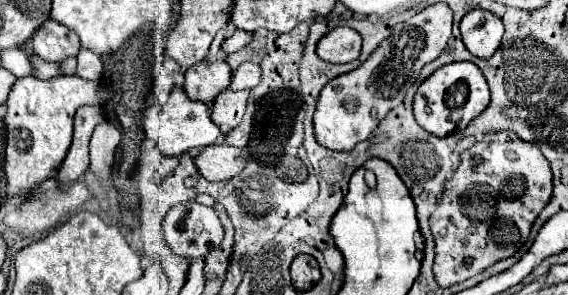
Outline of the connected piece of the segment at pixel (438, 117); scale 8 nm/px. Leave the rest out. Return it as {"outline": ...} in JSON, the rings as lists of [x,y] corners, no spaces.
{"outline":[[[452,62],[438,68],[418,86],[414,96],[414,118],[426,132],[444,138],[456,130],[464,130],[476,116],[486,110],[488,104],[490,92],[480,68],[472,62]]]}

